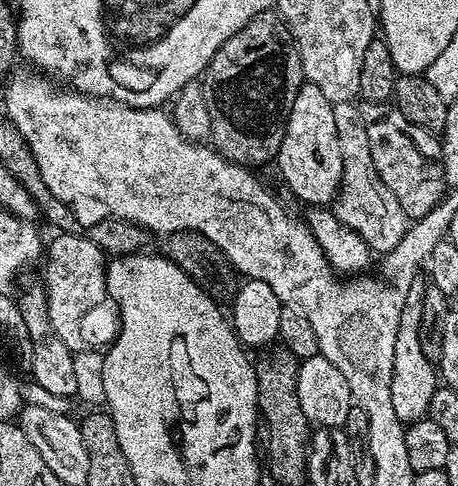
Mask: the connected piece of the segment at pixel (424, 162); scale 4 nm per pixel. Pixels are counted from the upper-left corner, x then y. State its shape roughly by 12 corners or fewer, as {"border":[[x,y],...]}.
{"border":[[390,103],[361,106],[372,163],[418,223],[442,159],[435,134]]}

